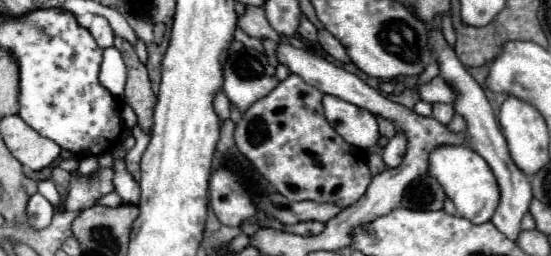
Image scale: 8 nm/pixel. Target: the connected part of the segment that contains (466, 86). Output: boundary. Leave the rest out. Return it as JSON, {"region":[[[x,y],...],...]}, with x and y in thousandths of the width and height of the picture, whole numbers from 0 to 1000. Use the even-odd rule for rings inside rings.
{"region":[[[784,117],[784,148],[780,148],[780,172],[784,172],[784,203],[799,250],[799,297],[820,328],[820,344],[828,352],[831,383],[824,398],[824,430],[846,461],[849,477],[849,539],[853,539],[853,570],[860,594],[868,594],[882,633],[886,648],[893,656],[900,703],[904,703],[904,727],[907,727],[907,805],[900,813],[900,836],[893,852],[893,875],[926,938],[940,938],[940,914],[947,906],[944,891],[944,867],[951,852],[951,836],[958,828],[962,813],[962,781],[966,781],[966,734],[962,734],[962,703],[955,695],[955,680],[926,625],[926,594],[922,594],[922,570],[918,570],[918,547],[904,500],[904,477],[897,461],[897,438],[878,375],[878,352],[868,336],[868,320],[846,281],[846,266],[835,250],[835,234],[828,227],[824,195],[809,172],[806,141],[799,125],[788,125]]]}

